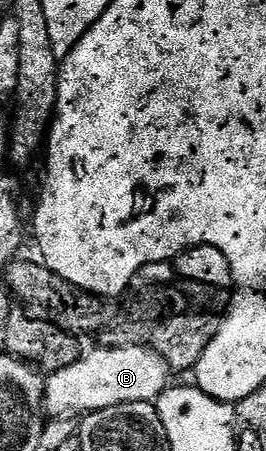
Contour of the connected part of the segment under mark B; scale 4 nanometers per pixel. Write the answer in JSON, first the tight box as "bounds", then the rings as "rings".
{"bounds":[43,344,170,418],"rings":[[[144,344],[126,348],[97,346],[90,356],[89,353],[82,355],[80,360],[67,366],[67,370],[52,373],[46,379],[43,408],[53,418],[81,418],[127,402],[153,402],[170,383],[169,376],[169,365],[152,347]]]}

